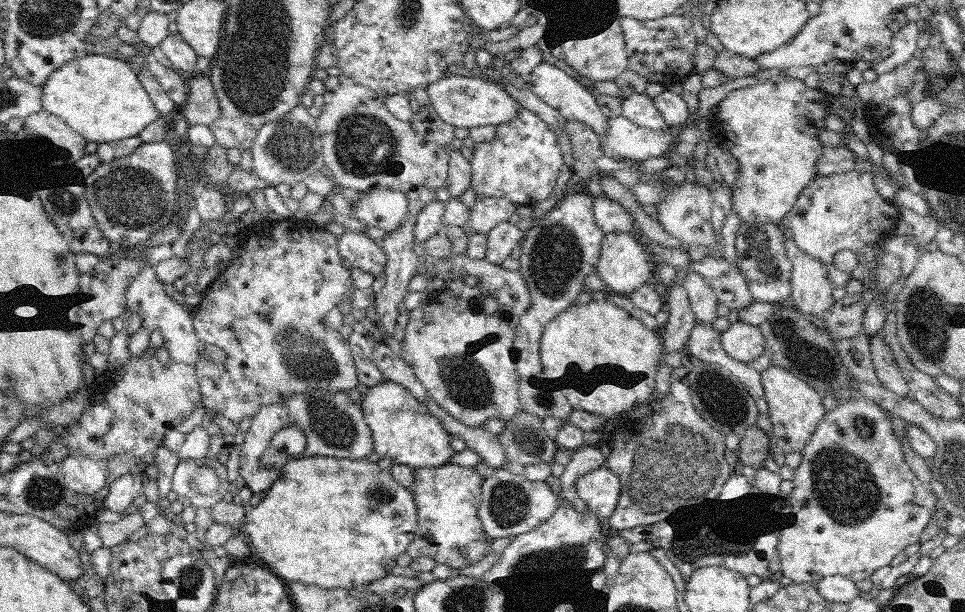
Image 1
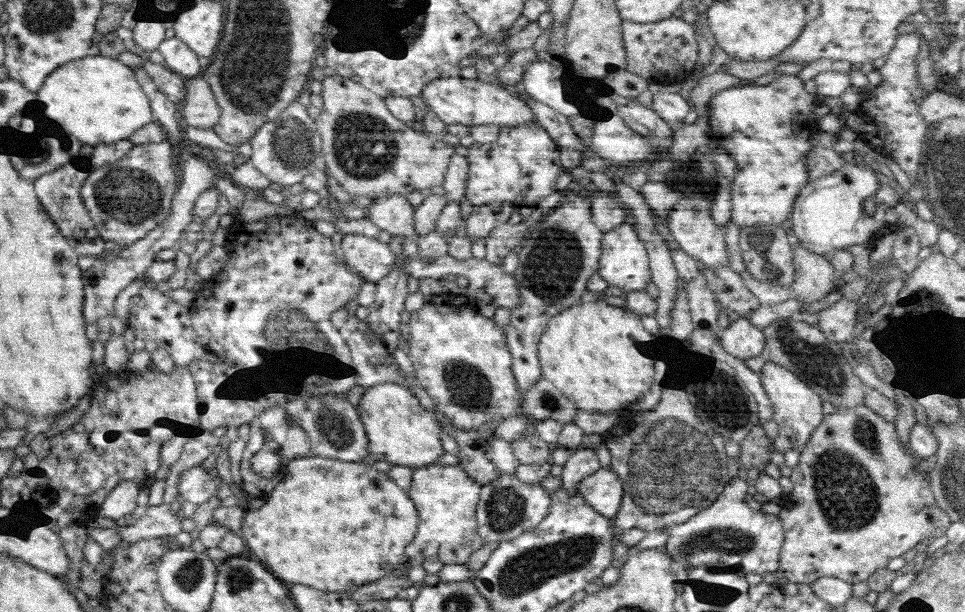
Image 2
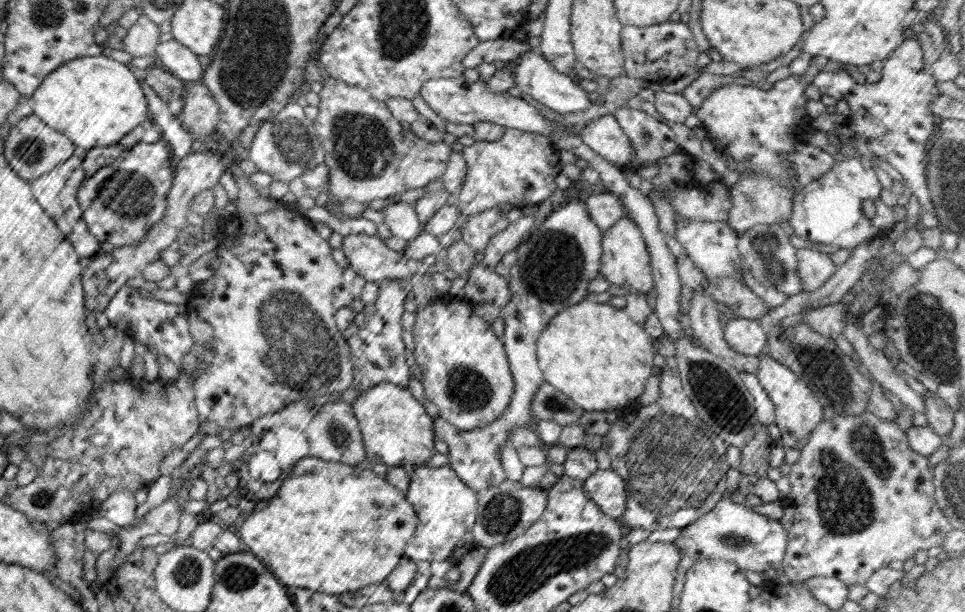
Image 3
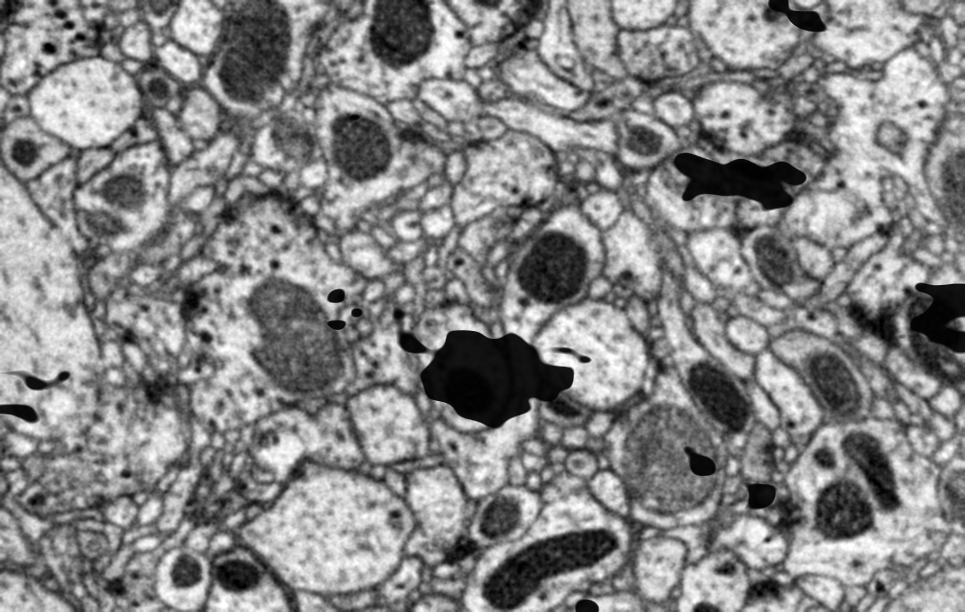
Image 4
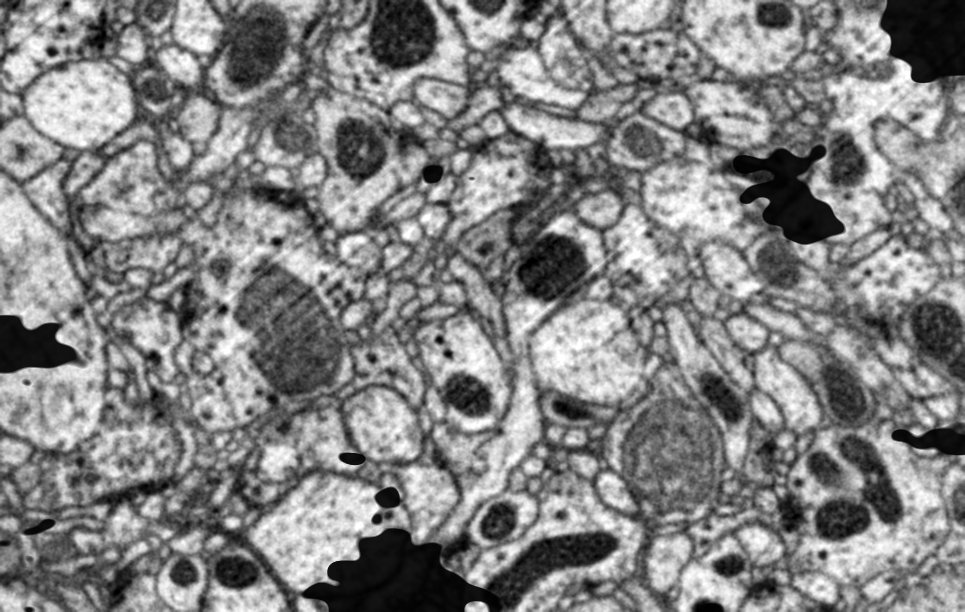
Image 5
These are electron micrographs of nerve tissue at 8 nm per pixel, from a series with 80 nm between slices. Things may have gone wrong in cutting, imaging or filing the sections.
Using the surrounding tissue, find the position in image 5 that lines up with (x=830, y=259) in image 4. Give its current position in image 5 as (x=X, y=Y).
(x=830, y=259)

